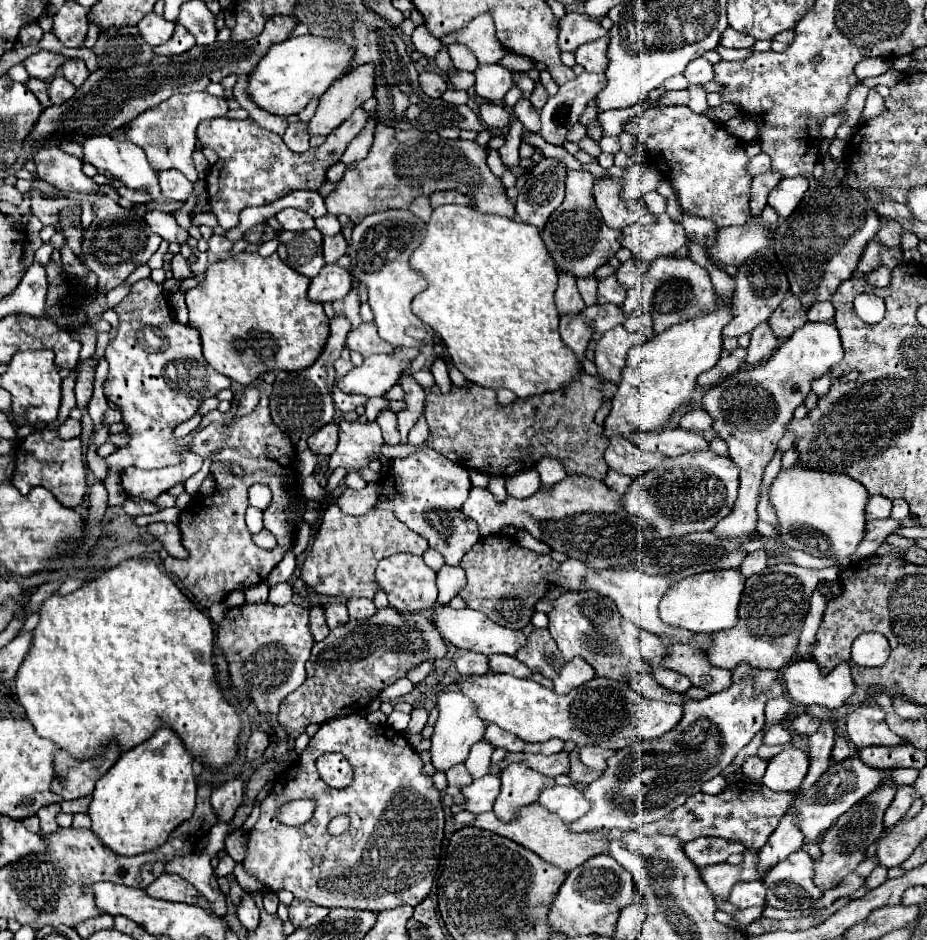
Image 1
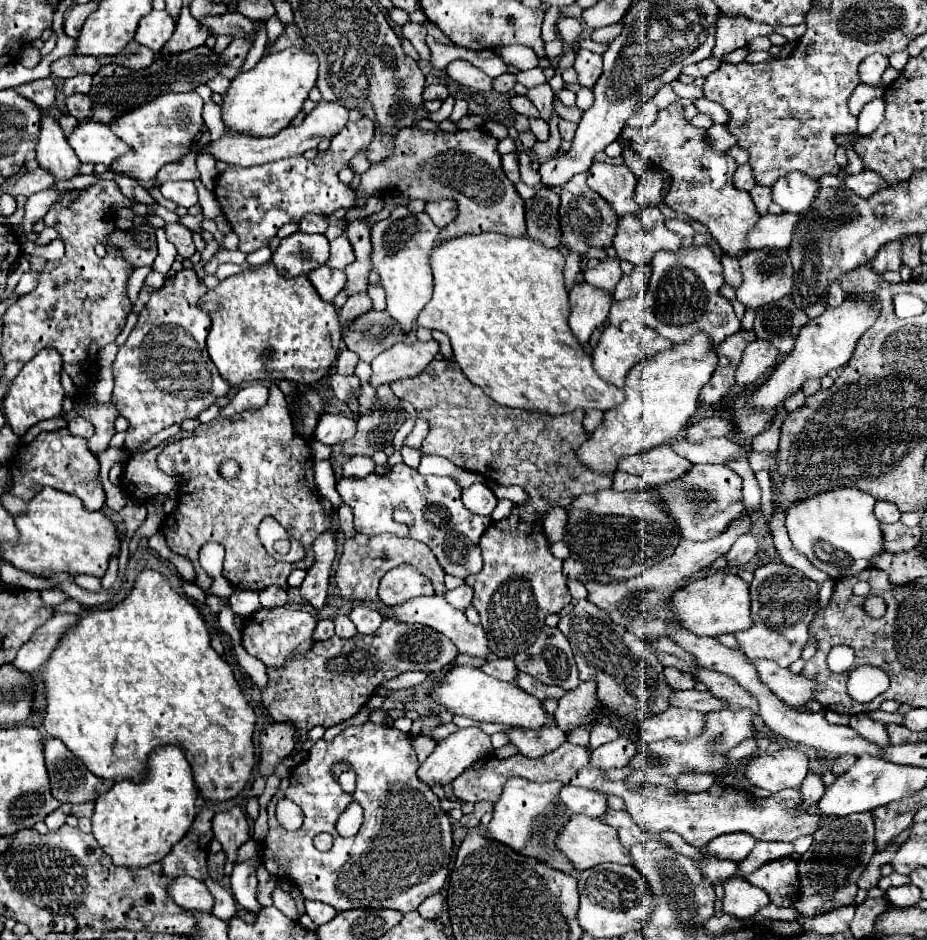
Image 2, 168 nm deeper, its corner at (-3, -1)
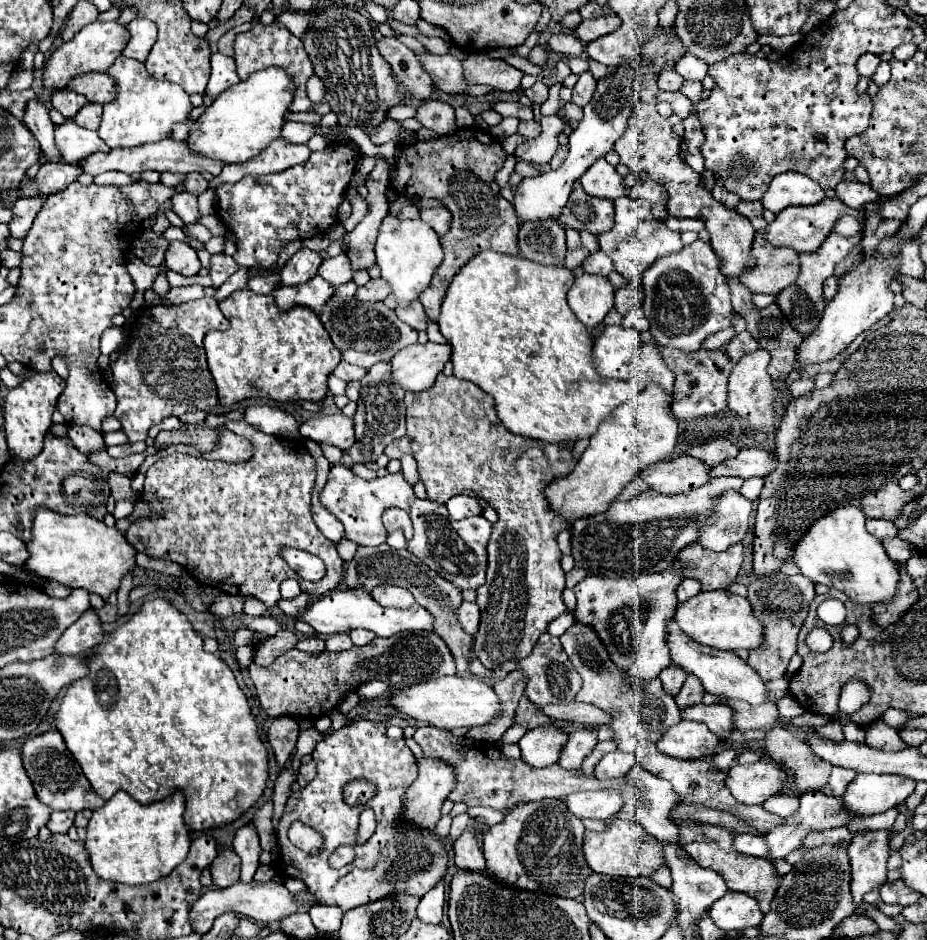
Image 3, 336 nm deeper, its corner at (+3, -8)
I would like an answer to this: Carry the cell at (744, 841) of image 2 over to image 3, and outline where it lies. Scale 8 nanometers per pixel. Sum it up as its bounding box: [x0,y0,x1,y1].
[734,834,768,858]

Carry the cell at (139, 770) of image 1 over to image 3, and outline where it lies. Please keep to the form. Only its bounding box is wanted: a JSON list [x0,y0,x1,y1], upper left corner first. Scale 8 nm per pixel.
[86,792,190,884]

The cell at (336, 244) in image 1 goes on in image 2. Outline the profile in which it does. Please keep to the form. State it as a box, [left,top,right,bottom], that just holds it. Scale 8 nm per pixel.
[328,235,354,269]

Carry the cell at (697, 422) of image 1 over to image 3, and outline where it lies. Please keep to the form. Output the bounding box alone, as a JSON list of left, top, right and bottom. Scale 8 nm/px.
[686,438,738,466]

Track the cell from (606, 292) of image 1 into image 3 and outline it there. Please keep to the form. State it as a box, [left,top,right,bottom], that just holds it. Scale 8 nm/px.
[582,252,614,276]

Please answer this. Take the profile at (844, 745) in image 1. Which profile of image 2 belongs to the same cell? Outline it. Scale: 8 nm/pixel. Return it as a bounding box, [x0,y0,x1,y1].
[832,757,856,777]

